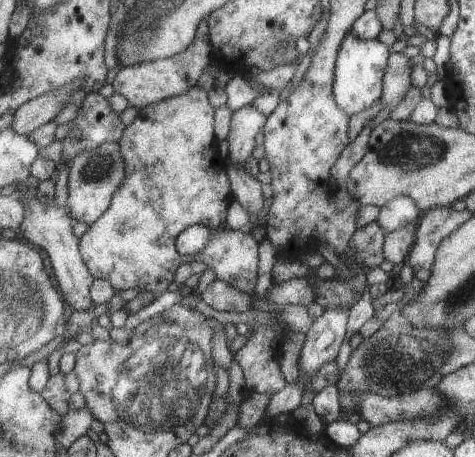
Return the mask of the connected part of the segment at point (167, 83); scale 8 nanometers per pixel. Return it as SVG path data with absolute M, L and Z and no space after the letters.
M203 23L199 25L197 38L186 50L165 59L124 65L116 73L112 88L118 94L122 94L130 105L142 109L149 104L181 95L196 85L198 78L202 76L202 70L211 62L212 54L213 46L210 42L209 27Z

